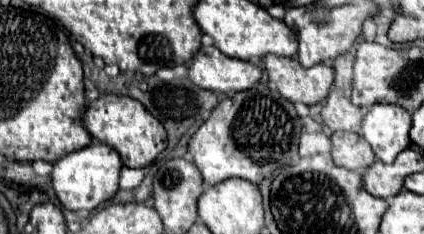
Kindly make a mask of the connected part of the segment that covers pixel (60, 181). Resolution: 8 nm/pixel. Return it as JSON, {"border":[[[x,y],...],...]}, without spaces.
{"border":[[[93,142],[85,148],[75,150],[73,154],[67,154],[61,160],[57,160],[51,170],[51,184],[53,184],[53,190],[59,198],[59,202],[67,210],[91,212],[117,192],[121,168],[123,168],[123,162],[111,146],[105,146],[101,142]]]}

